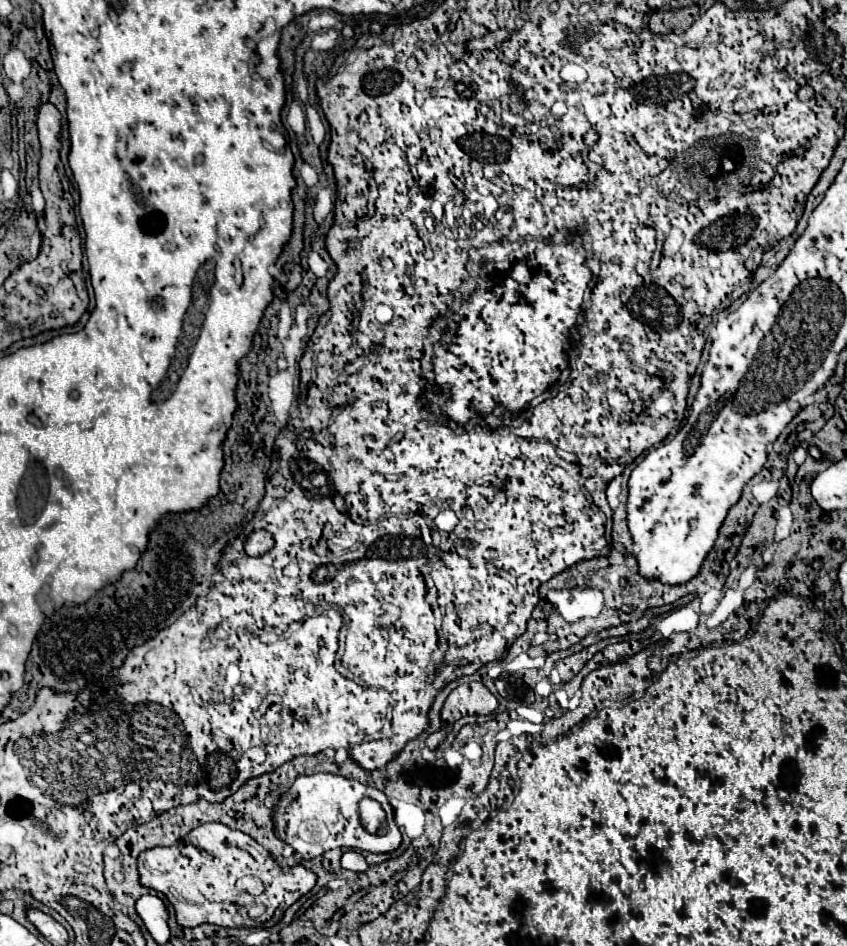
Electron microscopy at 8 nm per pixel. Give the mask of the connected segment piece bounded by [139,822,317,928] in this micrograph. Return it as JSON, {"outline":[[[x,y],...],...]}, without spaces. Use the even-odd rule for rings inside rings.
{"outline":[[[219,822],[197,826],[185,838],[181,838],[177,844],[169,848],[151,848],[151,850],[145,850],[145,854],[141,852],[139,876],[139,882],[143,886],[163,892],[171,900],[177,912],[177,922],[189,928],[205,924],[205,922],[217,924],[217,926],[235,926],[233,898],[223,900],[223,896],[227,894],[235,894],[239,912],[241,912],[241,904],[253,906],[255,902],[263,902],[267,910],[263,916],[259,916],[263,920],[261,924],[273,926],[293,902],[297,902],[303,894],[307,894],[315,886],[315,880],[317,880],[317,876],[305,870],[303,866],[293,866],[289,868],[287,874],[283,874],[279,864],[251,836],[232,830]],[[243,874],[259,876],[261,882],[265,884],[265,892],[255,898],[247,892],[235,890],[235,880]]]}

